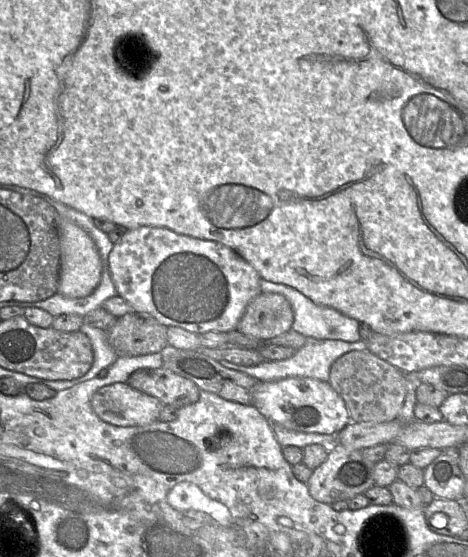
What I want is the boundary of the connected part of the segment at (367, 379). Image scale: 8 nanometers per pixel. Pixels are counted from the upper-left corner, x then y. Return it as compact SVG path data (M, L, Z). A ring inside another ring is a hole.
M368 349L345 353L333 362L328 383L343 398L354 423L384 423L398 418L406 396L406 374Z

